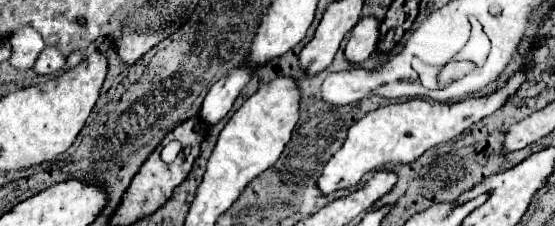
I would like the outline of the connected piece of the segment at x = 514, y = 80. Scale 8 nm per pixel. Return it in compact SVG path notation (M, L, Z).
M526 62L522 70L514 72L506 84L496 88L490 96L484 98L466 98L454 104L440 104L440 102L426 102L426 100L408 100L400 104L390 104L378 110L368 112L364 118L360 118L350 130L344 146L328 160L324 166L322 176L318 178L318 190L320 194L330 194L340 188L356 186L358 180L380 168L392 168L396 164L408 164L420 158L428 148L448 142L456 136L460 136L466 128L470 128L474 122L482 120L484 116L490 116L498 108L504 106L504 102L522 86L526 80L530 64Z

